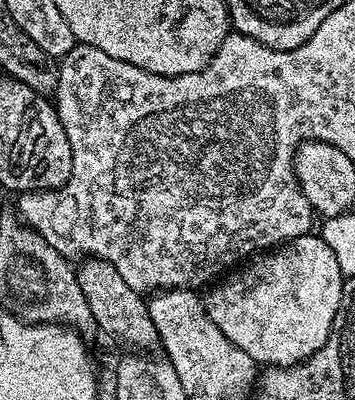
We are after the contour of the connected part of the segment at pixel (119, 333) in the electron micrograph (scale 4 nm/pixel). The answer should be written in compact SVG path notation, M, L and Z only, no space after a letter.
M87 258L78 263L75 279L81 284L81 292L85 292L85 304L89 304L89 312L93 312L93 320L100 331L104 330L109 337L116 338L121 345L127 346L123 348L159 346L159 333L157 328L153 328L144 295L129 288L113 264L100 258Z

